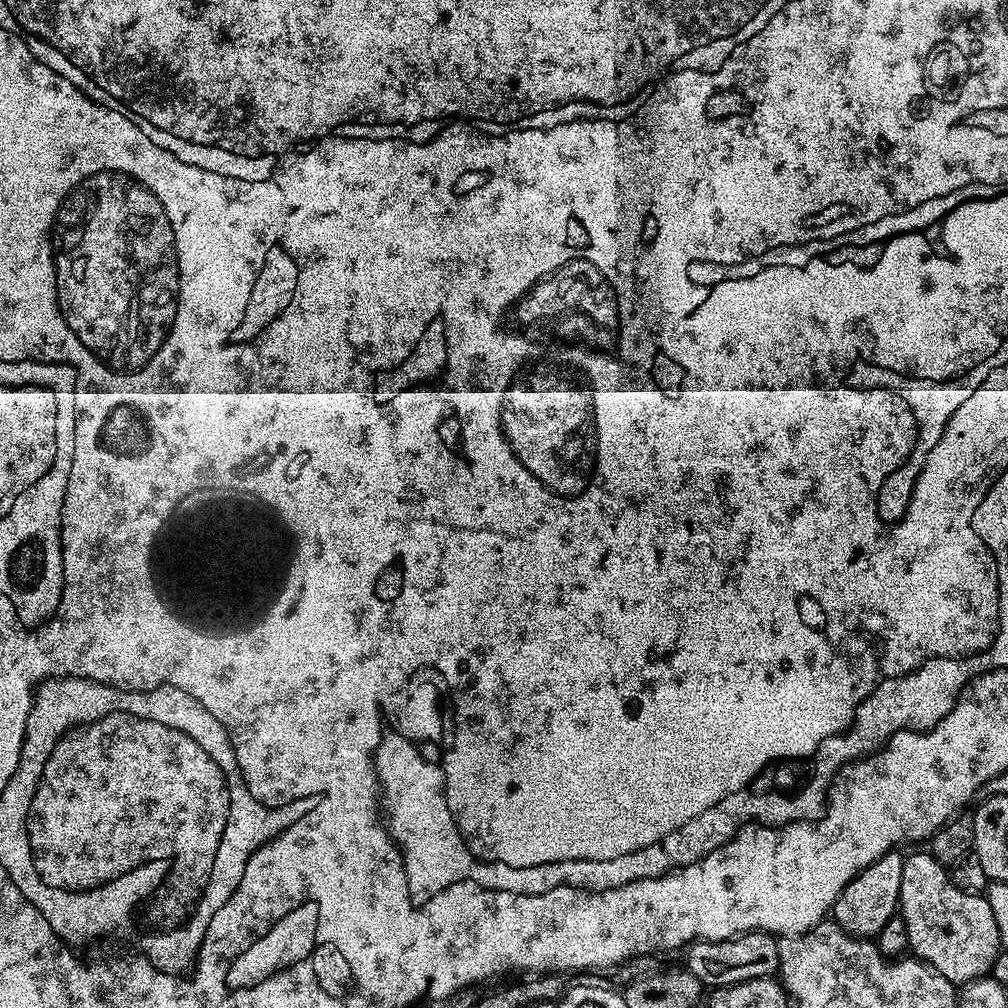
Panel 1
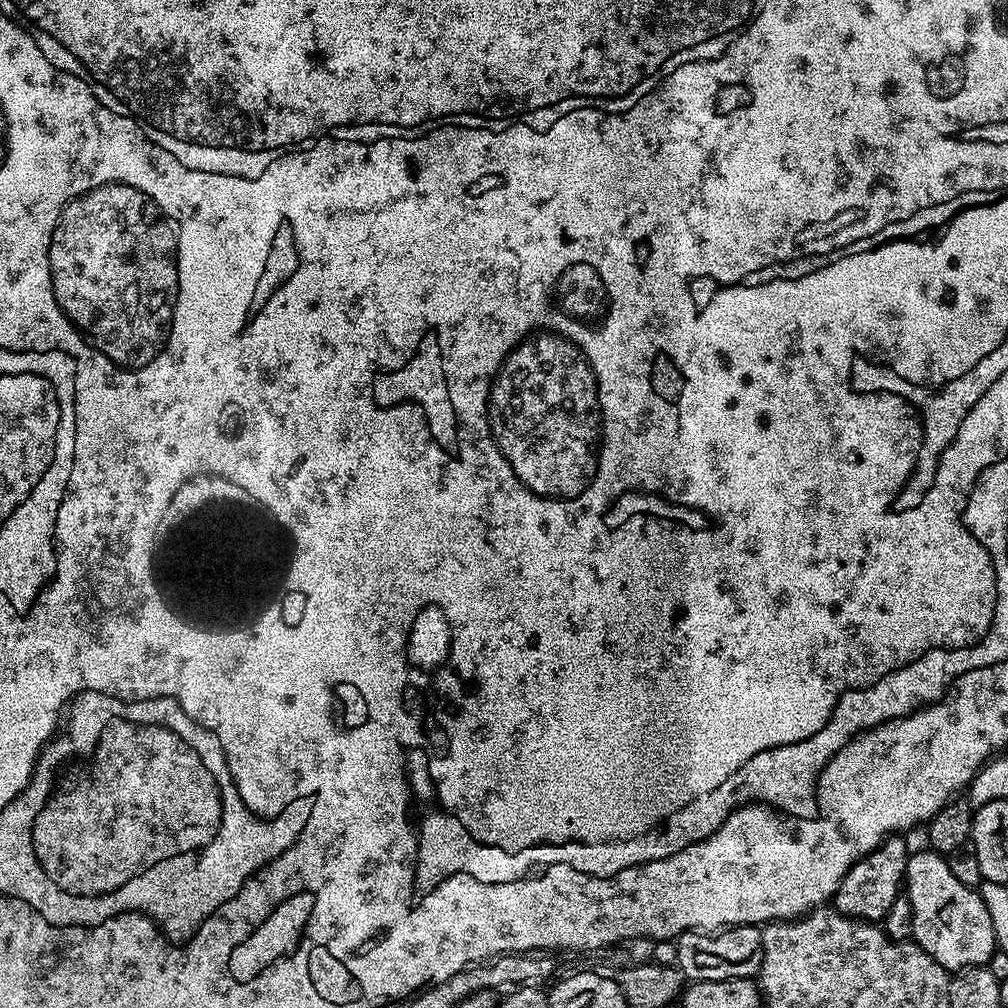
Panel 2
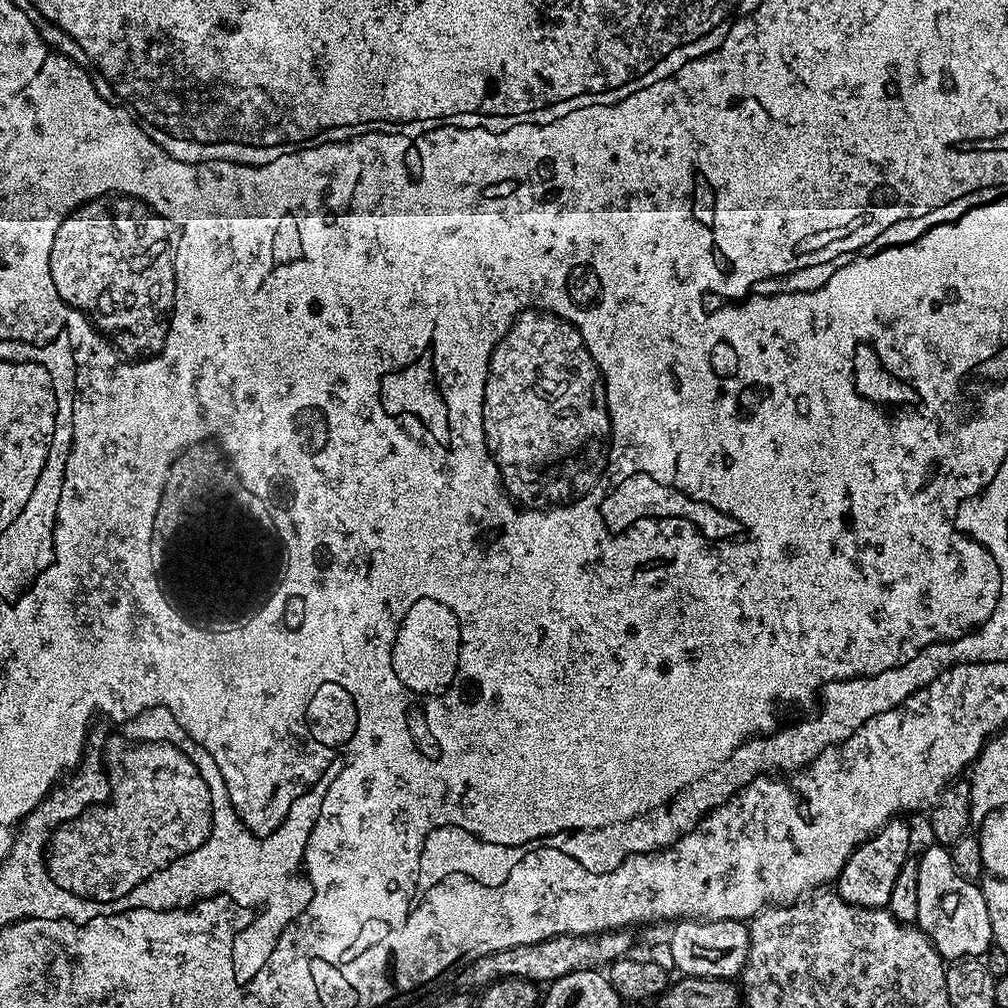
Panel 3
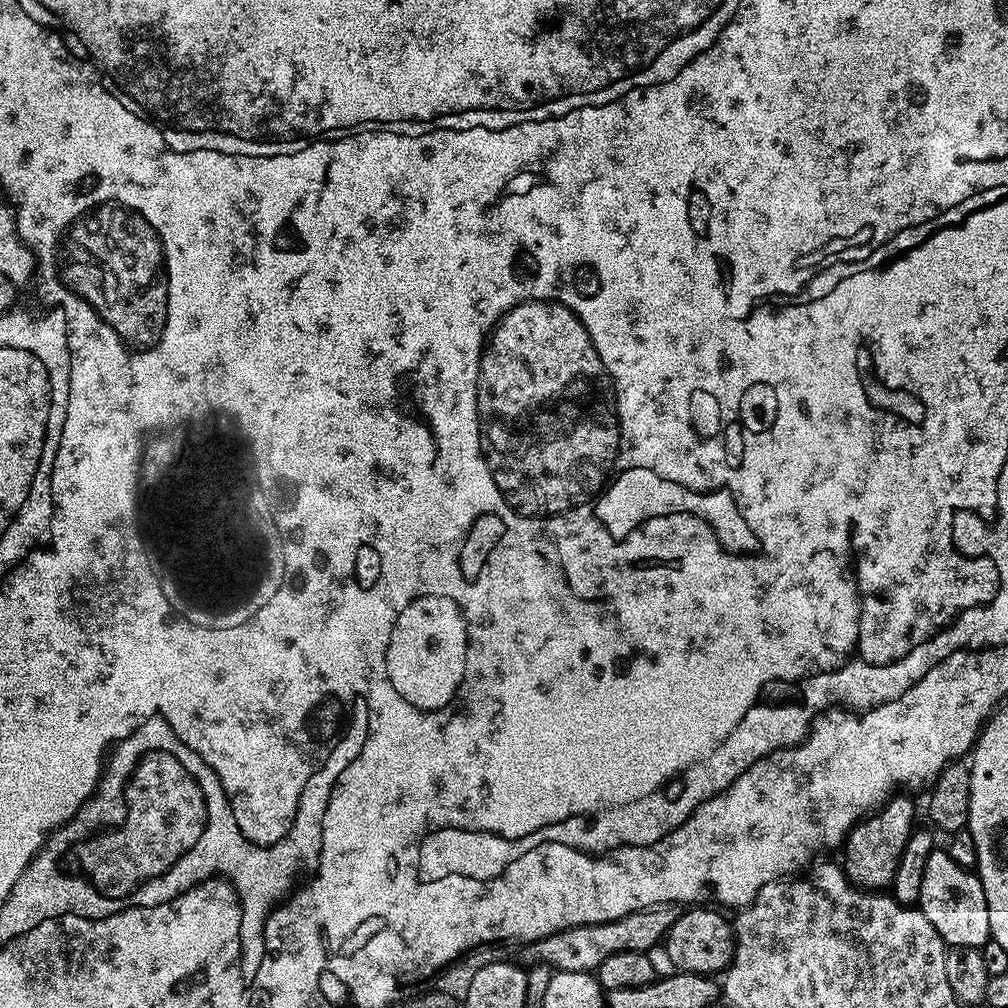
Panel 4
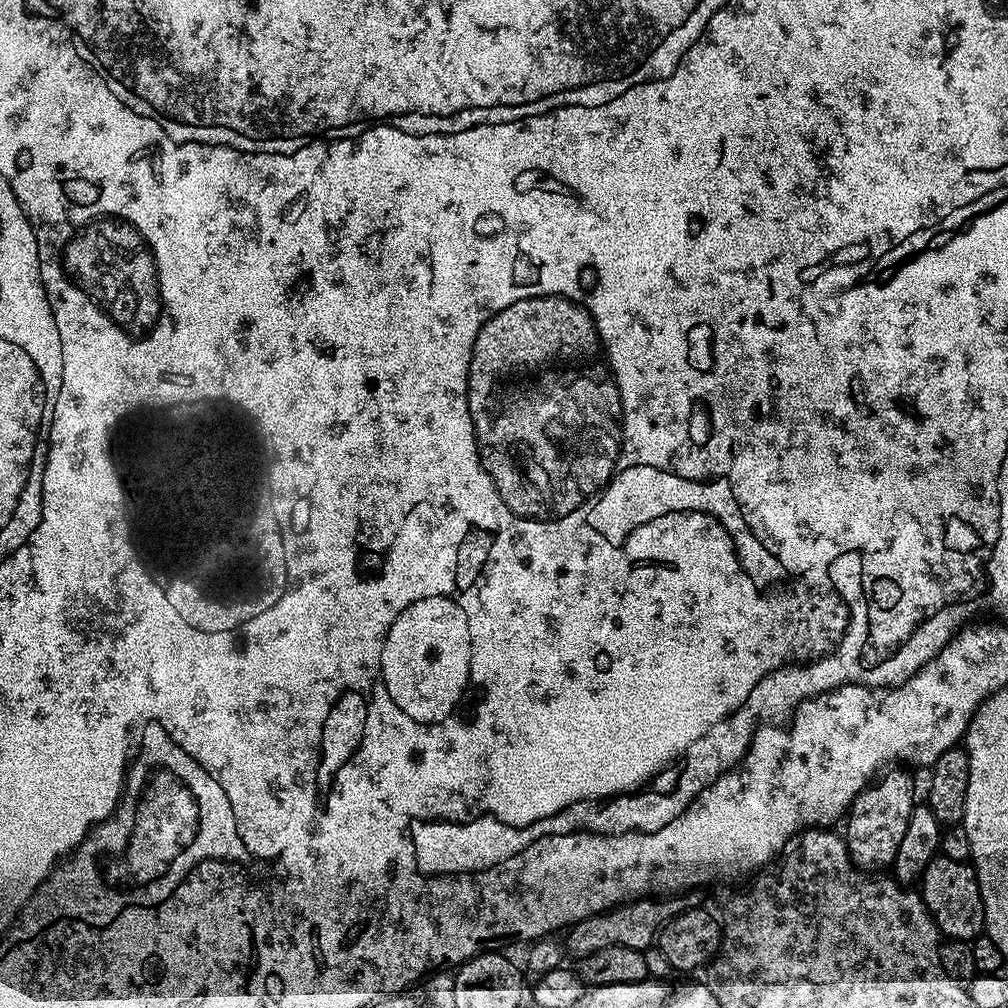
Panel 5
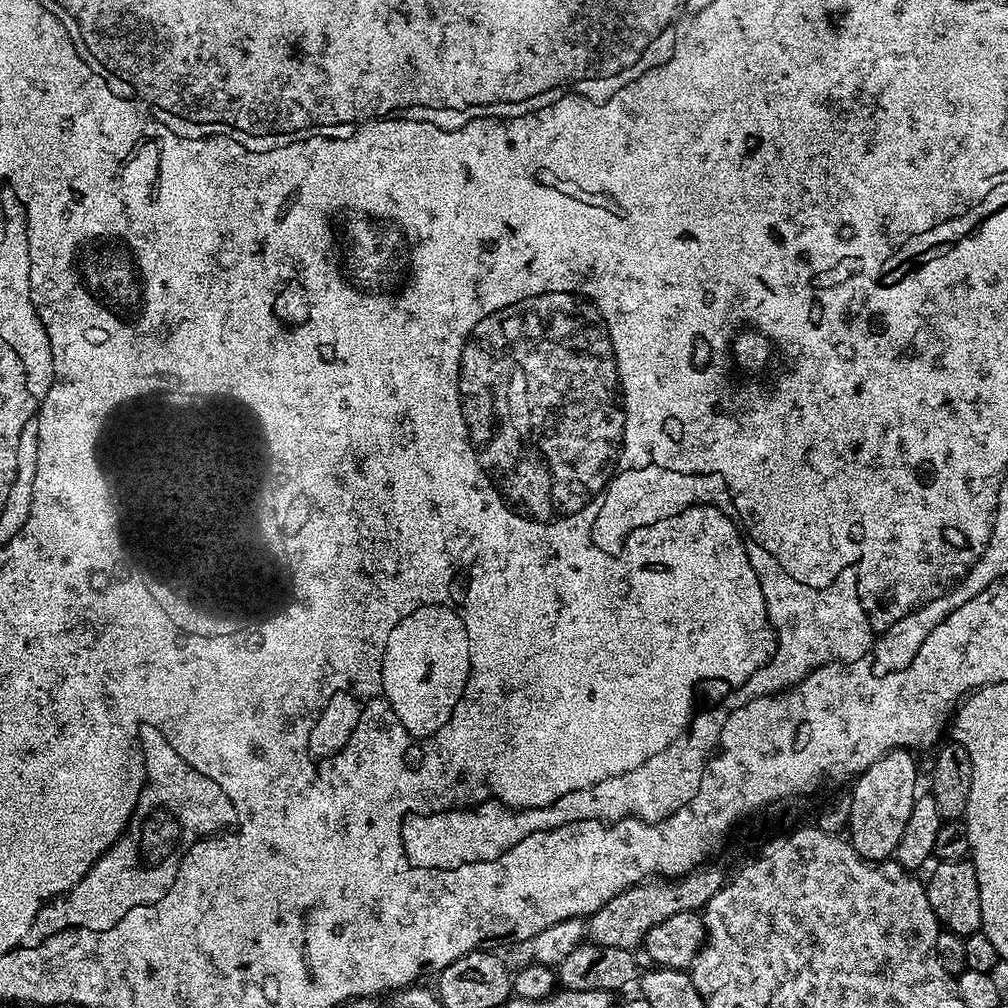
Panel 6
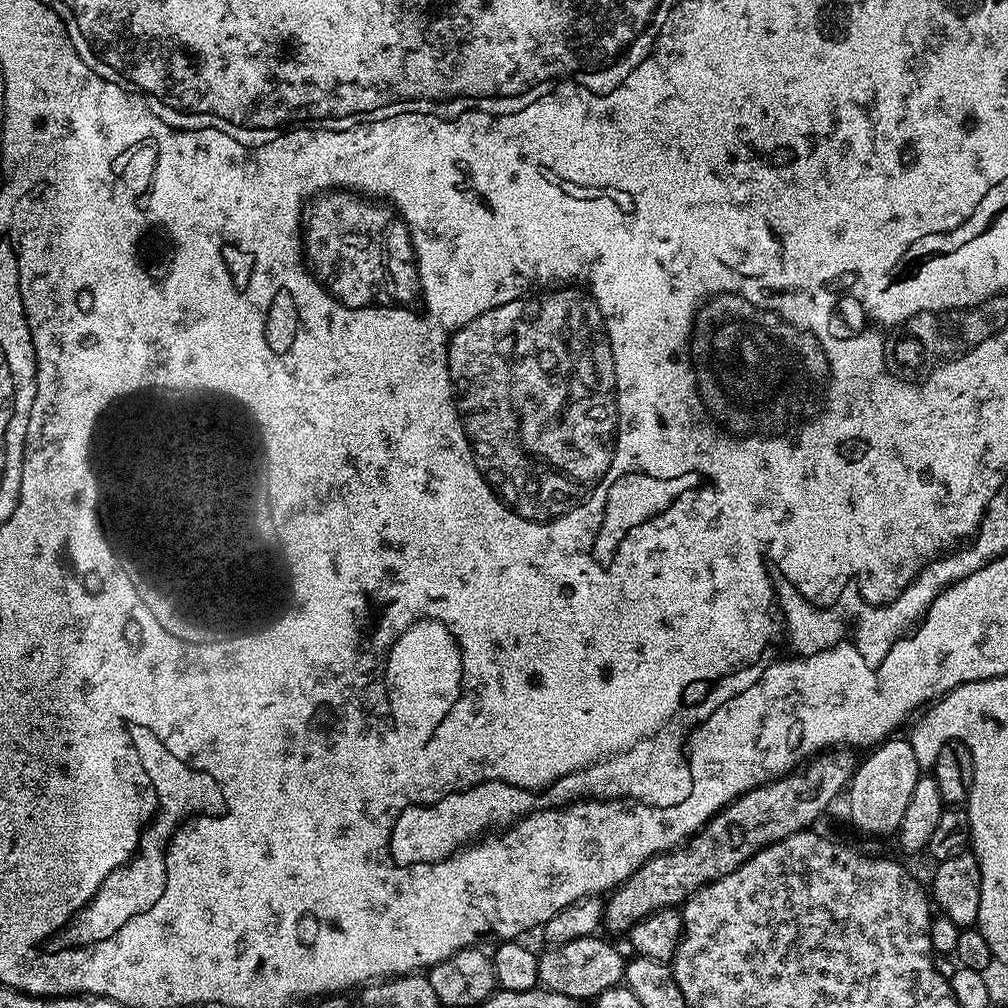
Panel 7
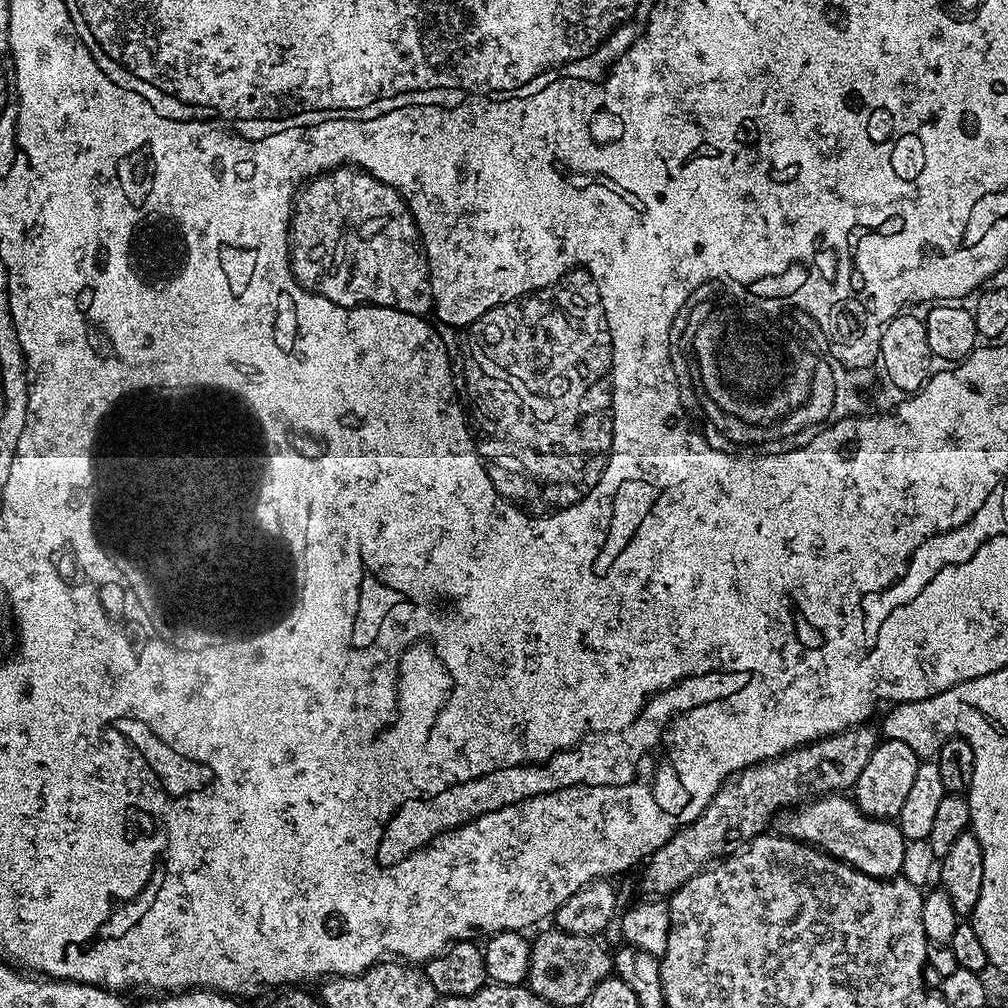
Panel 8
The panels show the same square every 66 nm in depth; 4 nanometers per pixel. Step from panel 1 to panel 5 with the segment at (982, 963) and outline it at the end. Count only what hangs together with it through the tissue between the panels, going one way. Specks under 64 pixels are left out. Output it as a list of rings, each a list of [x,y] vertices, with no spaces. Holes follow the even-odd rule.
[[[937,855],[924,871],[922,895],[928,913],[945,937],[971,941],[981,935],[984,927],[984,903],[980,897],[980,883],[976,880],[976,870],[971,863]]]

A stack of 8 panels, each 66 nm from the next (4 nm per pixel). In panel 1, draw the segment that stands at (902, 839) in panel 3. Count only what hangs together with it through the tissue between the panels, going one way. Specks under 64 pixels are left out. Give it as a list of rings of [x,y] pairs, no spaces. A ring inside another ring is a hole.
[[[893,850],[863,868],[844,887],[842,894],[838,894],[830,913],[834,923],[852,936],[875,938],[882,930],[882,926],[886,926],[886,922],[890,922],[890,918],[897,915],[903,865],[904,856],[899,851]]]

